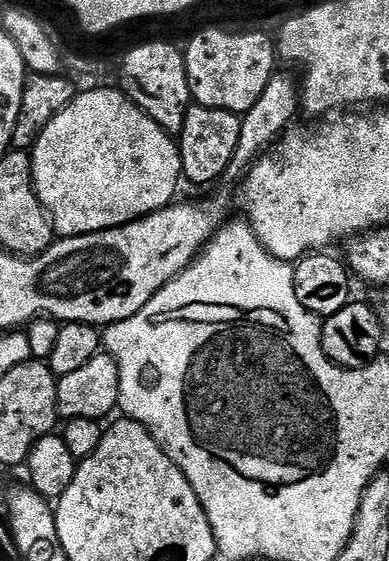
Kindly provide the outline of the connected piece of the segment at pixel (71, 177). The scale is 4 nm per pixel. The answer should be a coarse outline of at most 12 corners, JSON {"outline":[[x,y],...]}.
{"outline":[[124,91],[74,94],[31,148],[67,239],[170,206],[176,138]]}

